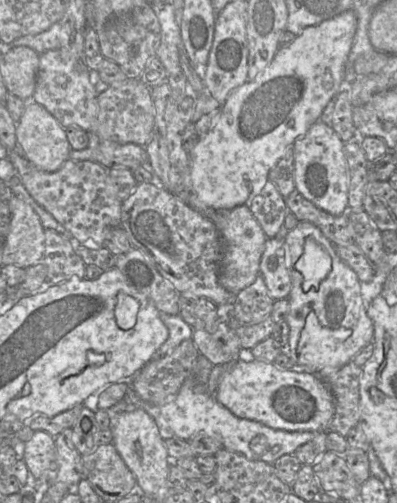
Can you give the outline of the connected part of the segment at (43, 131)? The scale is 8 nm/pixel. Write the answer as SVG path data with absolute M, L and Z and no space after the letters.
M35 101L27 102L25 111L16 124L16 137L22 155L42 171L56 171L69 159L71 147L65 129L46 108Z

